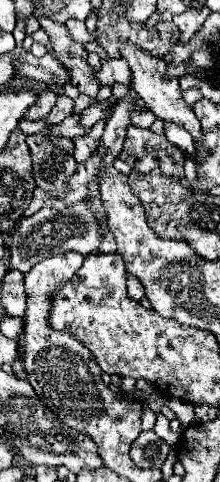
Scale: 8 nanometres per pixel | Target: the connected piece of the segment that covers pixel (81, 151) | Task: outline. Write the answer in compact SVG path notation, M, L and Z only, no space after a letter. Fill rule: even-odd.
M101 119L101 123L95 123L93 131L85 133L83 137L73 137L73 145L75 145L75 151L73 151L73 157L77 159L77 163L89 159L93 155L93 151L97 149L99 145L99 139L103 135L103 127L105 127L105 121L107 119Z

